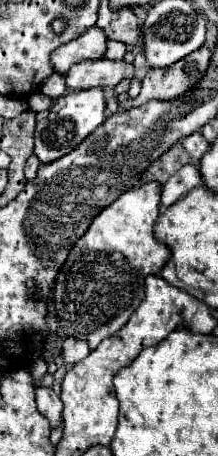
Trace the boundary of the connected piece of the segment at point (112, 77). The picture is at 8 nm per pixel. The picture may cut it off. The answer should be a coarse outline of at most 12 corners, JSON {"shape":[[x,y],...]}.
{"shape":[[86,60],[66,74],[68,90],[114,88],[134,76],[124,60]]}

